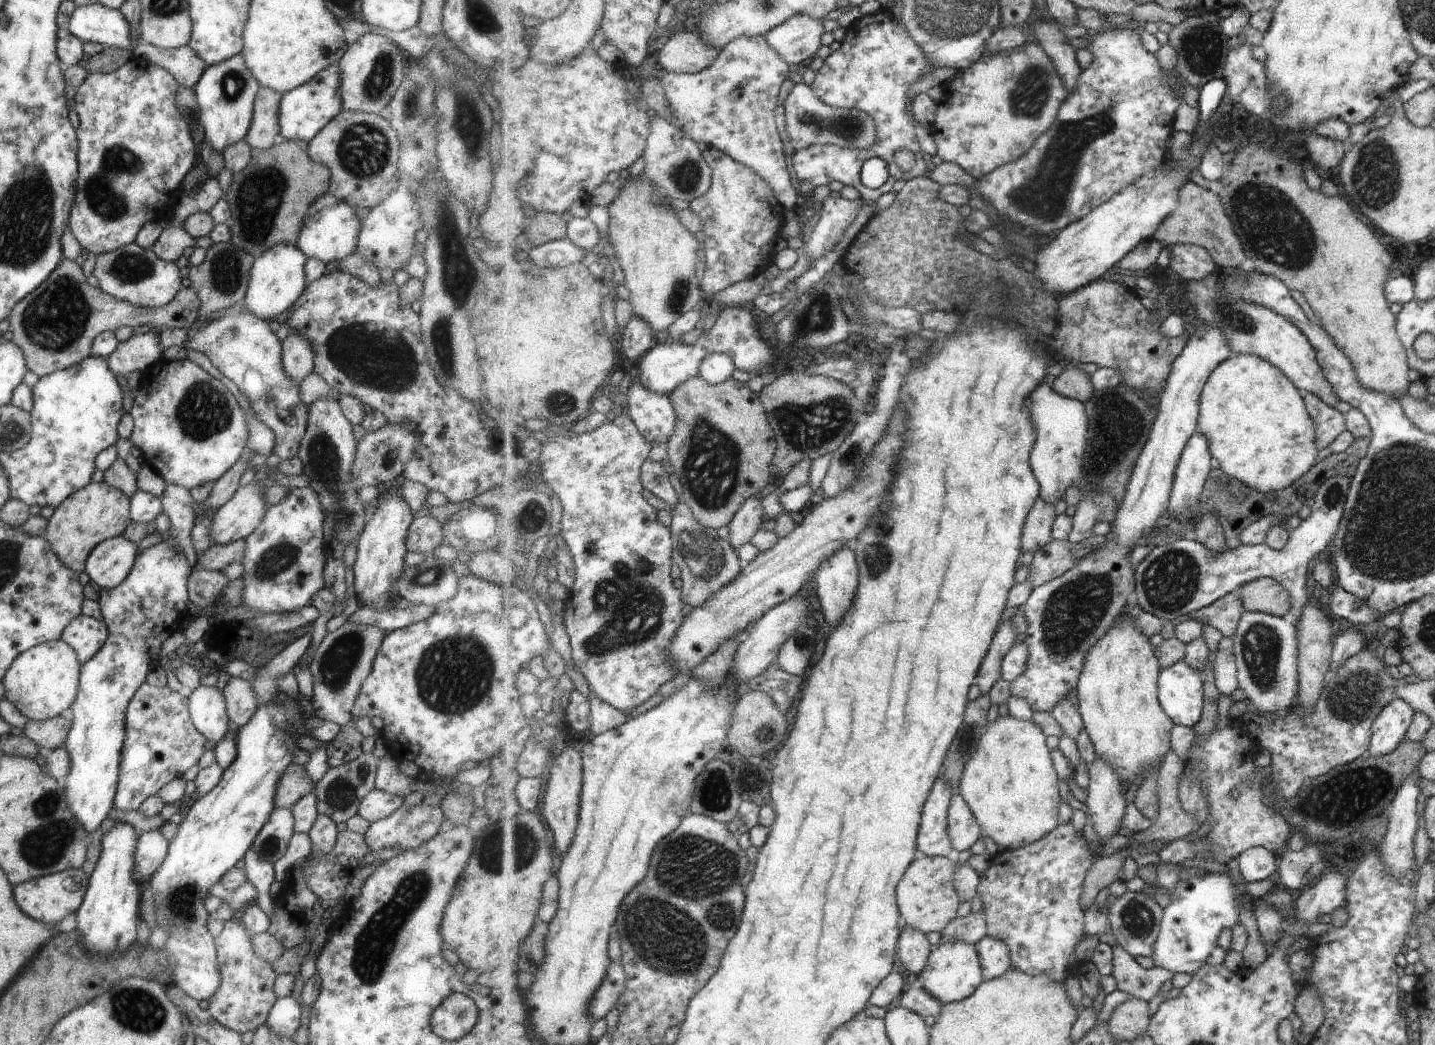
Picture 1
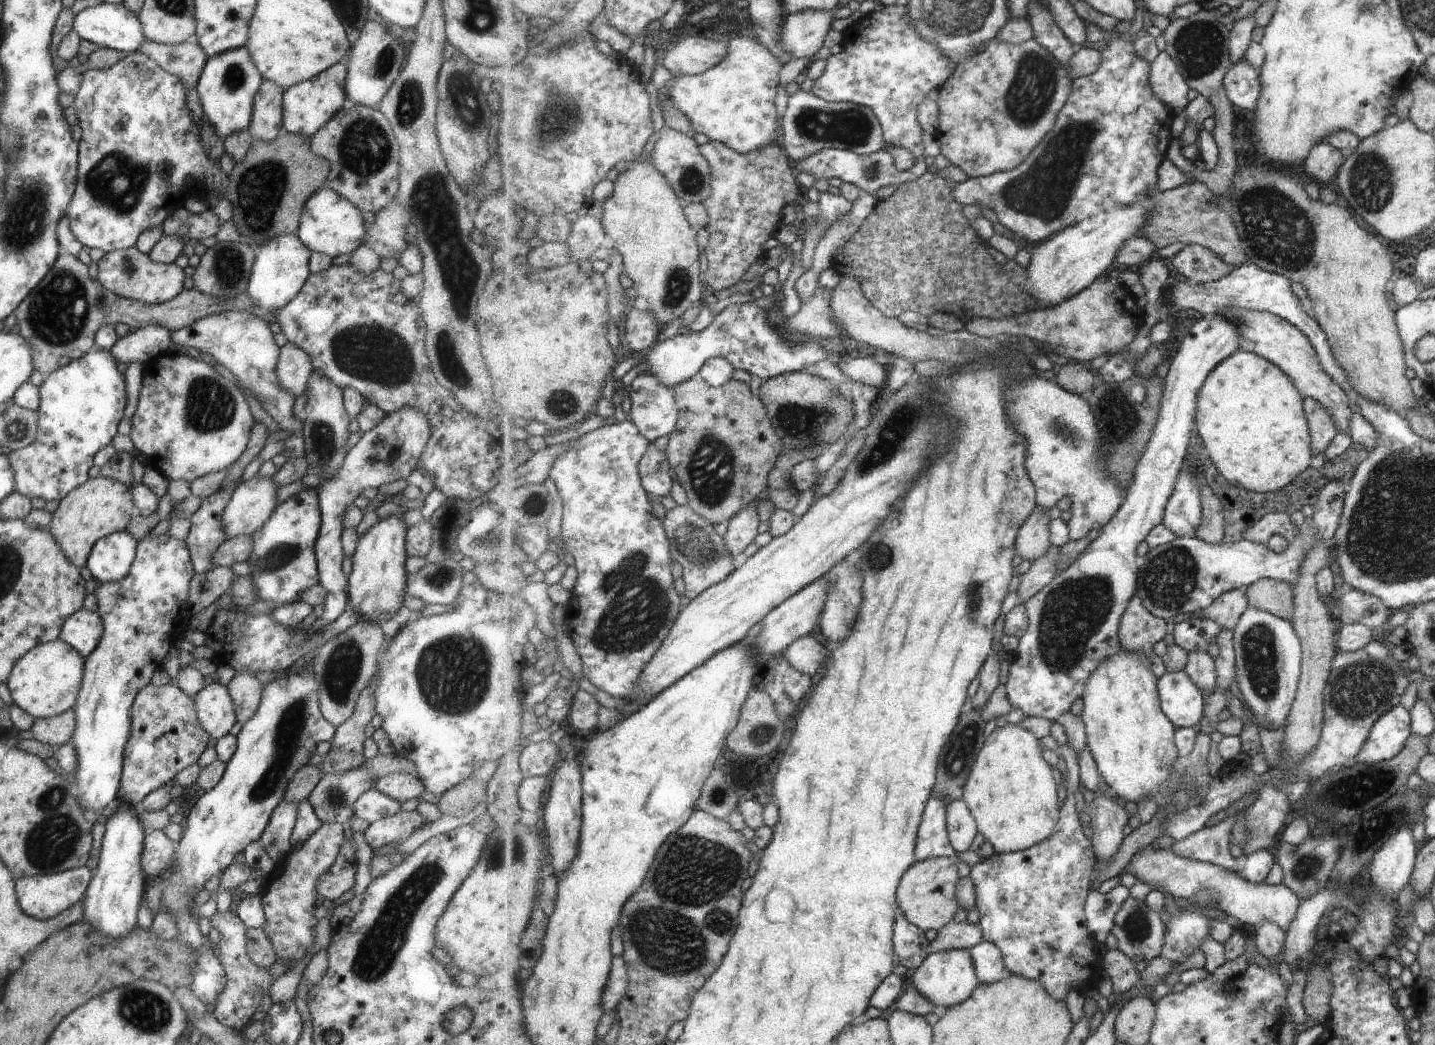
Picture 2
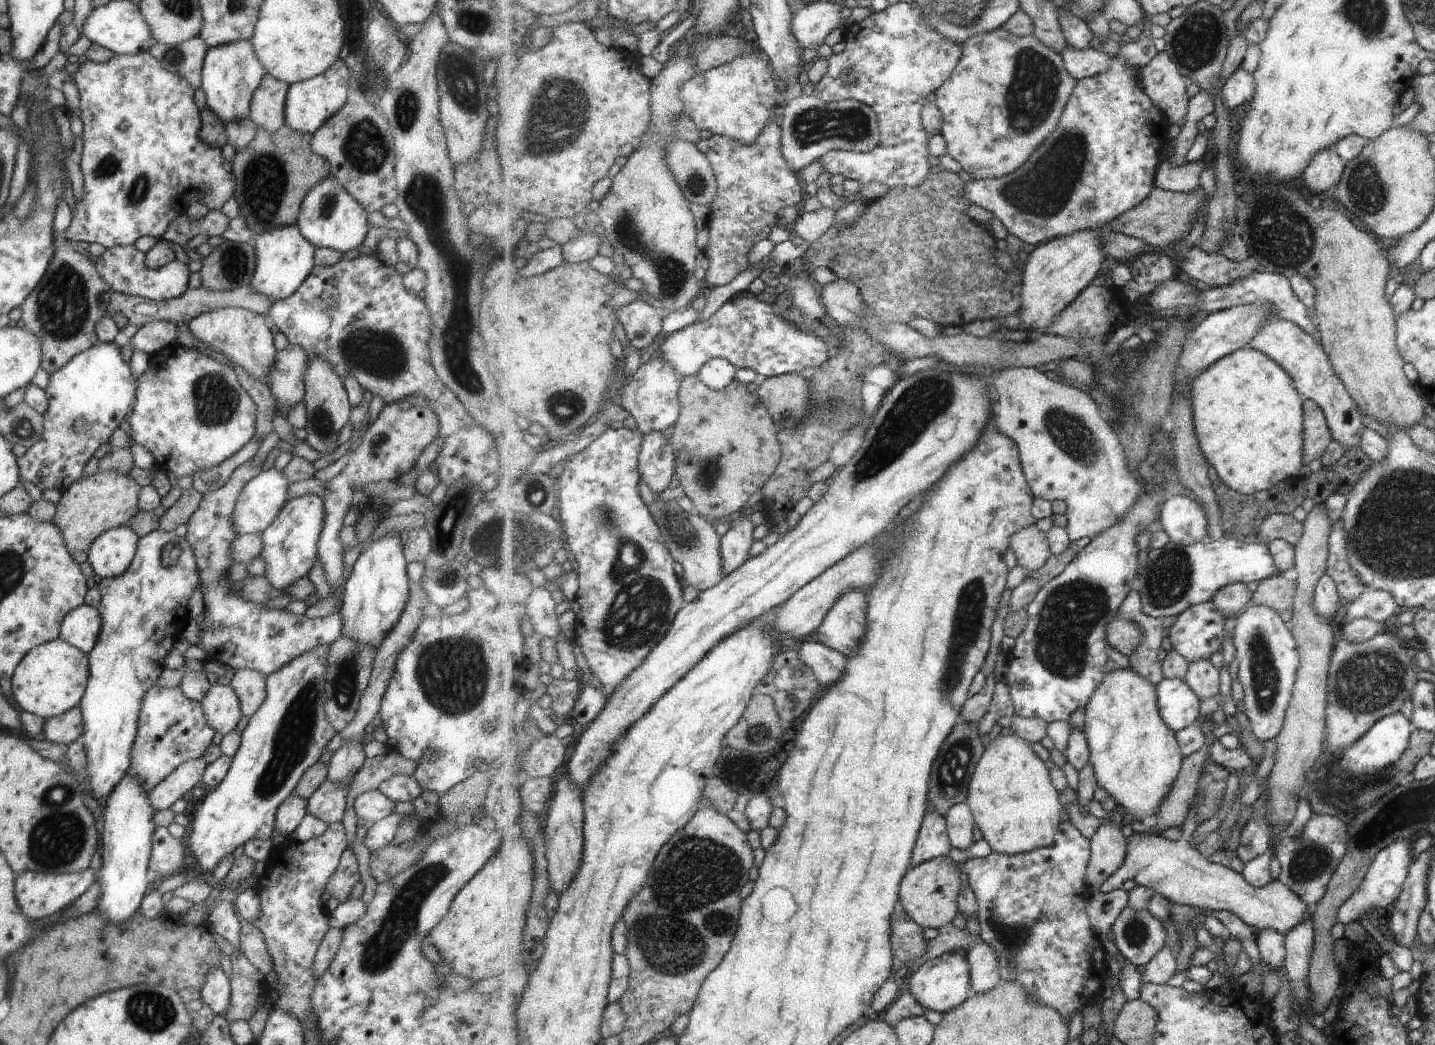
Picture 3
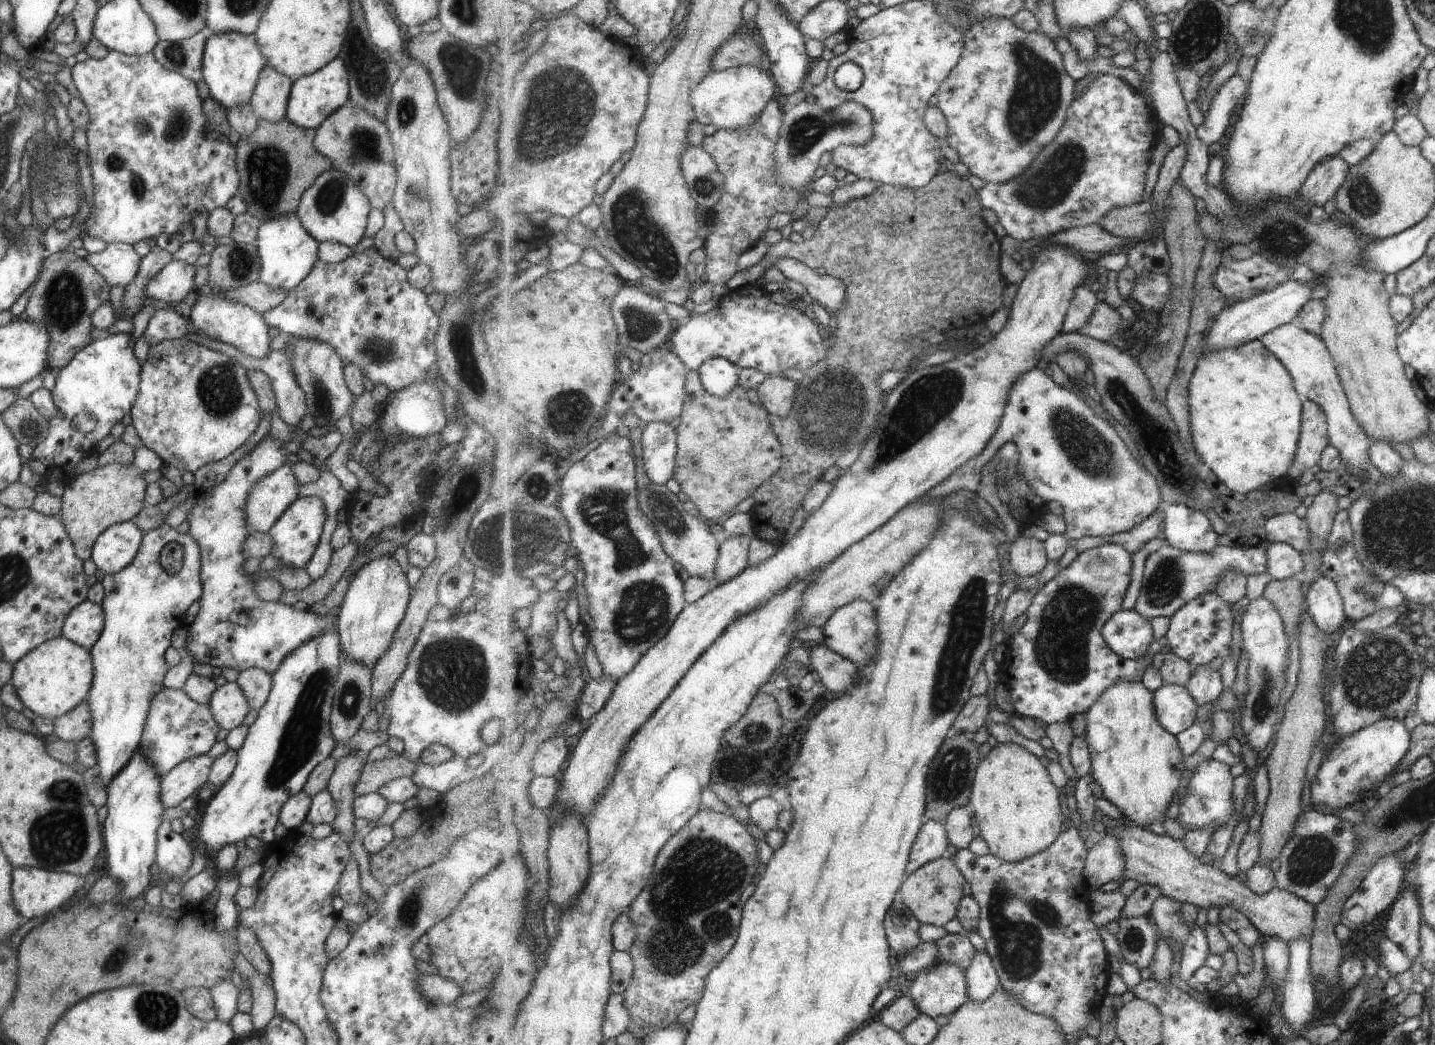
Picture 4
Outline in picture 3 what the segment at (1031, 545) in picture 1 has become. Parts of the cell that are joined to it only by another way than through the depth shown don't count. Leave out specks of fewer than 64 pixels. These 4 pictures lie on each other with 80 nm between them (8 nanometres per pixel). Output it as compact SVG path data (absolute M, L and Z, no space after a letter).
M1035 525L1017 532L1011 538L1011 546L1017 554L1019 566L1026 570L1039 570L1052 554L1048 535L1039 532Z

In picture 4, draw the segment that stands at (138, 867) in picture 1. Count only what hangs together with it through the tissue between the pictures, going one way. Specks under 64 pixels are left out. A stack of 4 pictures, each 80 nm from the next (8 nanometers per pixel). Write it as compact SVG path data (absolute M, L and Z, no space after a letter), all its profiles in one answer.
M161 821L156 832L155 864L162 877L178 878L191 866L191 847L179 833L173 832L170 822Z

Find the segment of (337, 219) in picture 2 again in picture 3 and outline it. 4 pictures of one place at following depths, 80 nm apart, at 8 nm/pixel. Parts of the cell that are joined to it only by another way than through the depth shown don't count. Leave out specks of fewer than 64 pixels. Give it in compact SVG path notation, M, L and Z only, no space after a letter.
M325 177L307 191L301 201L294 223L303 238L306 238L315 248L329 247L343 253L361 244L368 228L365 220L367 214L368 212L349 193L346 193L345 187L341 186L340 182L337 182L333 177Z

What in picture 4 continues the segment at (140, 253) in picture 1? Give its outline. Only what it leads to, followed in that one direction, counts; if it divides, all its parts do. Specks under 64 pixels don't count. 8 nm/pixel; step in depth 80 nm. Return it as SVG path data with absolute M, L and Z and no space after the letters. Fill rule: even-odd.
M109 243L104 250L84 256L110 285L124 288L135 276L140 258L131 245L121 243ZM171 259L144 286L147 298L164 300L169 305L181 301L186 294L195 290L193 272L193 265Z

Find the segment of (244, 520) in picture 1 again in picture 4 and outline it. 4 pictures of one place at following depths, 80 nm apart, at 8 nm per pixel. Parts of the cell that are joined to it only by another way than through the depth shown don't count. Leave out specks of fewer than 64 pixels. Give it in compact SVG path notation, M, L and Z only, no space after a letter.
M285 463L254 482L243 507L249 532L268 531L279 515L299 497L301 485L294 478L291 465Z

